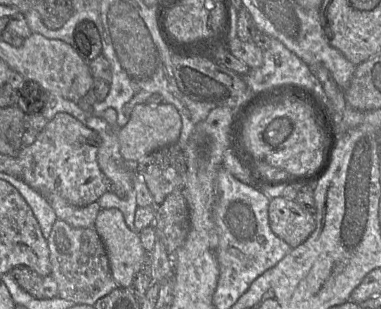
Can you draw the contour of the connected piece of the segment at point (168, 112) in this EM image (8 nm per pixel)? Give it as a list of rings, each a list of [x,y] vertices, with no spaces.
[[[141,103],[134,106],[128,123],[119,131],[120,154],[124,164],[136,165],[141,159],[162,147],[177,143],[182,128],[180,114],[168,103]]]

